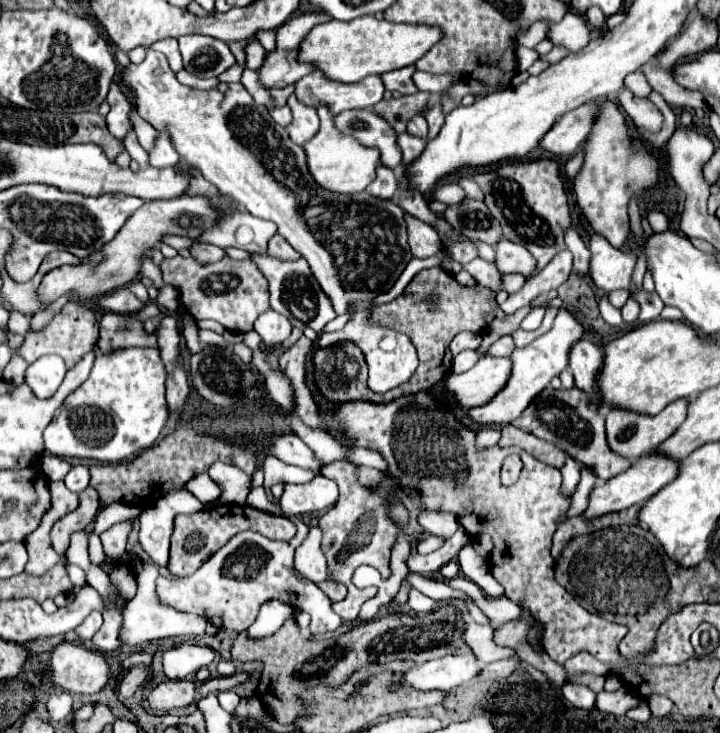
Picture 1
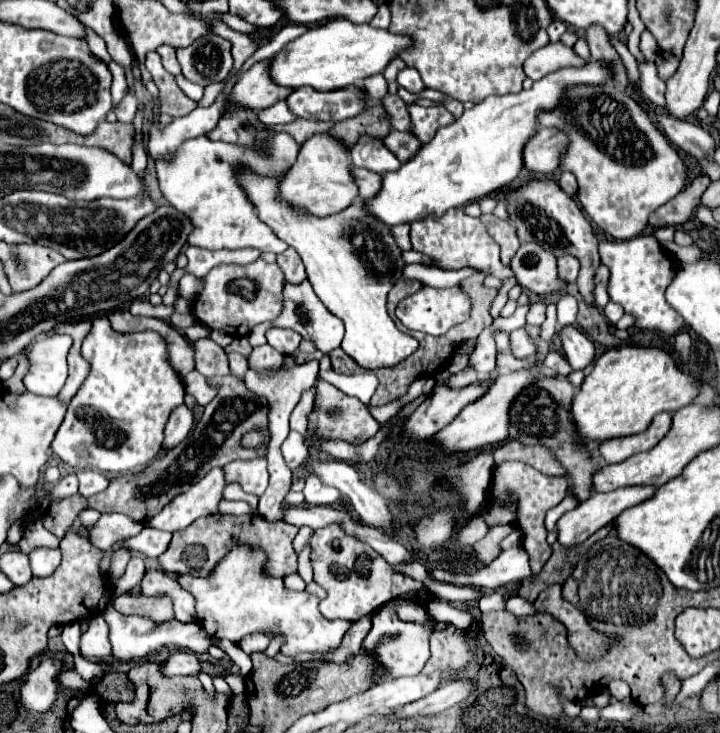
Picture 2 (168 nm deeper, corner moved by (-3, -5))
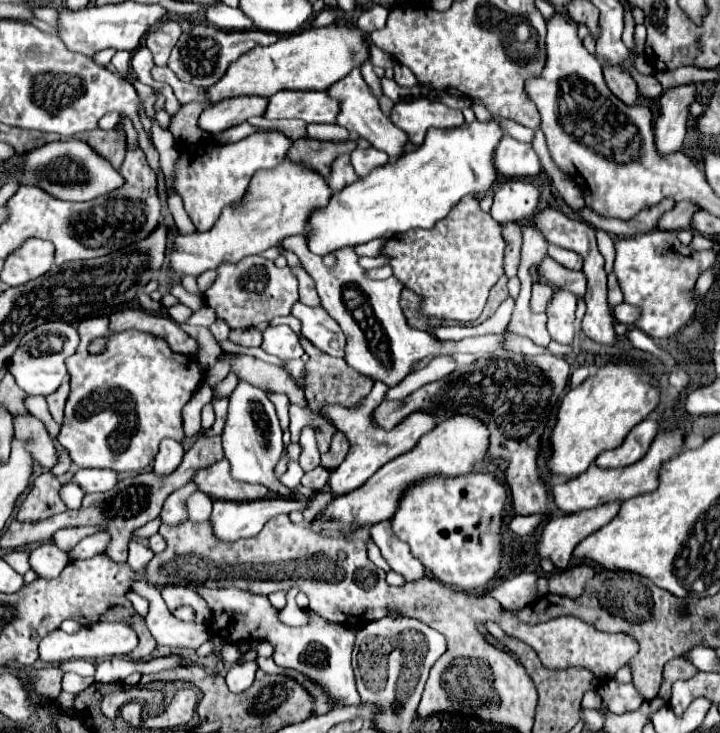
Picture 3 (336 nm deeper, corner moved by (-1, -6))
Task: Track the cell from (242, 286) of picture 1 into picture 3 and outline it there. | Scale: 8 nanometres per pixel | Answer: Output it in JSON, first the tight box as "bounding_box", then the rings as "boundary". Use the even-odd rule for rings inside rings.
{"bounding_box":[205,256,297,328],"boundary":[[[247,256],[237,264],[219,264],[217,278],[213,286],[205,292],[205,304],[215,310],[219,320],[225,320],[229,328],[249,328],[259,322],[271,322],[277,316],[289,316],[291,306],[297,302],[297,278],[291,274],[289,268],[277,268],[271,260],[261,256]]]}

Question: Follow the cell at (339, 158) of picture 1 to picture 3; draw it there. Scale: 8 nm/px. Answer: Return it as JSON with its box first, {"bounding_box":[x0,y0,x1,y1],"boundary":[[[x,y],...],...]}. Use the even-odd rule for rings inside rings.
{"bounding_box":[171,160,333,278],"boundary":[[[285,160],[273,170],[261,170],[251,180],[249,194],[239,208],[225,208],[217,224],[207,232],[177,236],[171,254],[171,270],[177,278],[183,274],[199,276],[205,270],[213,270],[221,262],[239,262],[245,256],[261,254],[287,236],[303,234],[313,210],[325,208],[331,196],[333,190],[327,180],[315,170],[297,166],[297,162]]]}

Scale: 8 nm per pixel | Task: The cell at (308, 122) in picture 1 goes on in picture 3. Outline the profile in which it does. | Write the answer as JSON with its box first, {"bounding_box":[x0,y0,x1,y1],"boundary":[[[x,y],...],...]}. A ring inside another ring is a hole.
{"bounding_box":[307,124,349,140],"boundary":[[[307,124],[307,136],[319,140],[347,140],[349,132],[337,124]]]}

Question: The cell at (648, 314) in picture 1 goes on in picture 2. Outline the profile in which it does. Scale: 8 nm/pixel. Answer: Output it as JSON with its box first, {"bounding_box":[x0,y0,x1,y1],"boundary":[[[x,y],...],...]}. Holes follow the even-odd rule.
{"bounding_box":[599,235,685,335],"boundary":[[[637,235],[627,241],[603,241],[599,245],[599,253],[601,253],[603,265],[607,265],[611,271],[609,297],[611,297],[611,301],[619,303],[625,309],[625,313],[629,313],[635,319],[635,327],[649,329],[649,331],[661,331],[665,335],[677,335],[683,329],[685,319],[665,301],[665,289],[675,279],[675,271],[679,269],[679,265],[653,235]]]}

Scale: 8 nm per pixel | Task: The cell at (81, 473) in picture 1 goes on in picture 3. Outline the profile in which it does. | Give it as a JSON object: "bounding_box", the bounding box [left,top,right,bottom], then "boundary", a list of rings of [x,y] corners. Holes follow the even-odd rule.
{"bounding_box":[73,470,117,494],"boundary":[[[77,470],[73,474],[73,482],[87,494],[91,492],[107,492],[117,484],[117,472],[113,470]]]}

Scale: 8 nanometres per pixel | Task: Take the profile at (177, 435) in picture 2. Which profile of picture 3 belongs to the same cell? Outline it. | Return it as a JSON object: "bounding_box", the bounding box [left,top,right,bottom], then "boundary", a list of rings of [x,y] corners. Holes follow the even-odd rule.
{"bounding_box":[153,438,185,474],"boundary":[[[171,438],[163,440],[163,442],[161,442],[161,448],[159,448],[159,454],[155,456],[153,470],[155,470],[157,474],[171,474],[171,472],[179,466],[183,454],[185,454],[185,450],[183,450],[181,442],[171,440]]]}

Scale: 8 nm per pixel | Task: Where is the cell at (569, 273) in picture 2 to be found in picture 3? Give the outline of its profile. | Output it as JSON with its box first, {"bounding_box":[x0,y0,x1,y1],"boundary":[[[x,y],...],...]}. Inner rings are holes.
{"bounding_box":[547,246,583,270],"boundary":[[[549,246],[547,252],[549,252],[549,256],[551,256],[555,262],[559,262],[561,266],[565,266],[565,268],[569,268],[569,270],[581,270],[581,266],[583,266],[581,256],[575,254],[575,252],[571,252],[571,250],[557,248],[557,246]]]}

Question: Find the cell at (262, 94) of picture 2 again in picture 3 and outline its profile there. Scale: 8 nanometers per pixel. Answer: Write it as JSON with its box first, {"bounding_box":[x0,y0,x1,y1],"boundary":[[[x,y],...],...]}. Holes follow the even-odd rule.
{"bounding_box":[199,96,269,134],"boundary":[[[261,96],[225,98],[225,102],[215,102],[201,114],[199,126],[205,132],[217,134],[225,128],[247,122],[251,116],[263,116],[267,104],[269,98],[261,98]]]}

